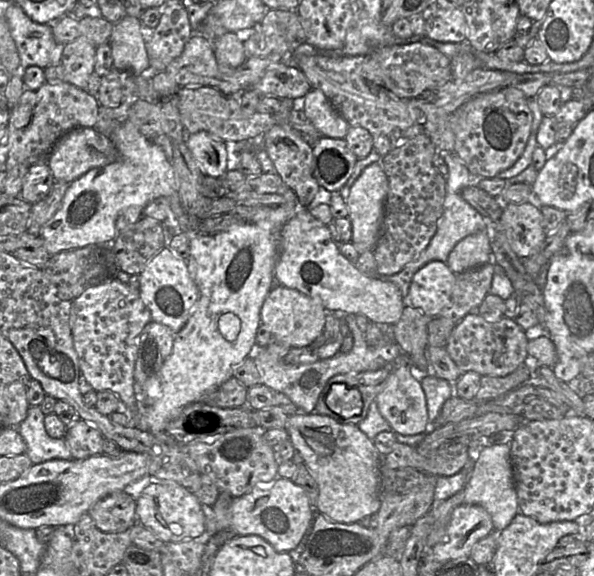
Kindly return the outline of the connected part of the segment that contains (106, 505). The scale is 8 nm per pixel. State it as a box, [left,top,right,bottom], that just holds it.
[88,491,137,533]

